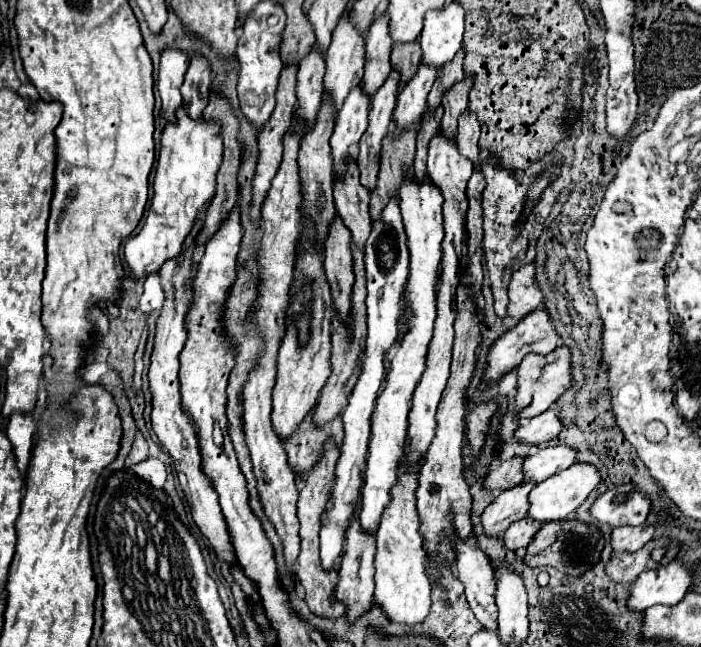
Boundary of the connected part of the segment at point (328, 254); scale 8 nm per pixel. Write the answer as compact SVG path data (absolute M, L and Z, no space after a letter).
M335 215L335 219L329 225L329 233L325 239L325 275L331 285L331 297L333 297L333 307L339 317L347 317L349 309L349 299L351 299L351 287L353 287L353 255L351 255L351 233L343 225L341 217Z

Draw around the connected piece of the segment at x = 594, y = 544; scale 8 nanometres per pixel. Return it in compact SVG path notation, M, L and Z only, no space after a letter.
M575 519L549 521L541 527L541 531L535 535L535 539L527 545L525 563L531 567L549 565L549 567L559 569L565 575L583 577L595 563L599 563L603 547L605 547L605 539L595 523L585 523L579 519L577 521Z

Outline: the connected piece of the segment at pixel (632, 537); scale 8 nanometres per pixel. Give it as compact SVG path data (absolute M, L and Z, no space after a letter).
M637 525L637 527L615 527L611 535L611 543L615 551L639 551L647 541L651 541L655 535L653 525Z

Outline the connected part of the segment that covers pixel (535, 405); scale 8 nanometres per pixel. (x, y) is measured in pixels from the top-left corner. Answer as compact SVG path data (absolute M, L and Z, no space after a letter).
M567 345L557 347L549 355L529 353L523 357L523 363L519 363L519 383L517 383L517 417L519 419L531 419L543 411L547 411L569 387L573 387L573 375L571 375L571 351Z

